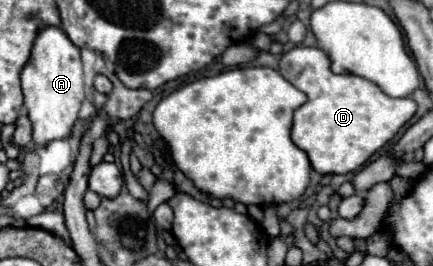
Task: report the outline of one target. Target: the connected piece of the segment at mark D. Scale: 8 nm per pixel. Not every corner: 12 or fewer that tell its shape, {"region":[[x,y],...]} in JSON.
{"region":[[316,46],[278,70],[308,100],[292,142],[320,174],[350,174],[414,116]]}

